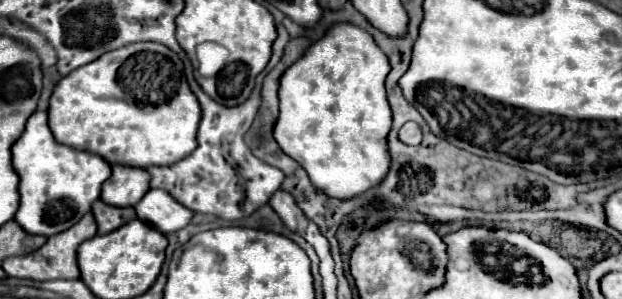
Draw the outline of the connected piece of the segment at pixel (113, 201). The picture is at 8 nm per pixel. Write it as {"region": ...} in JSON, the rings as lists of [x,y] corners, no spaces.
{"region":[[[113,165],[113,175],[105,181],[101,199],[113,207],[133,207],[149,189],[149,171],[141,167]]]}

